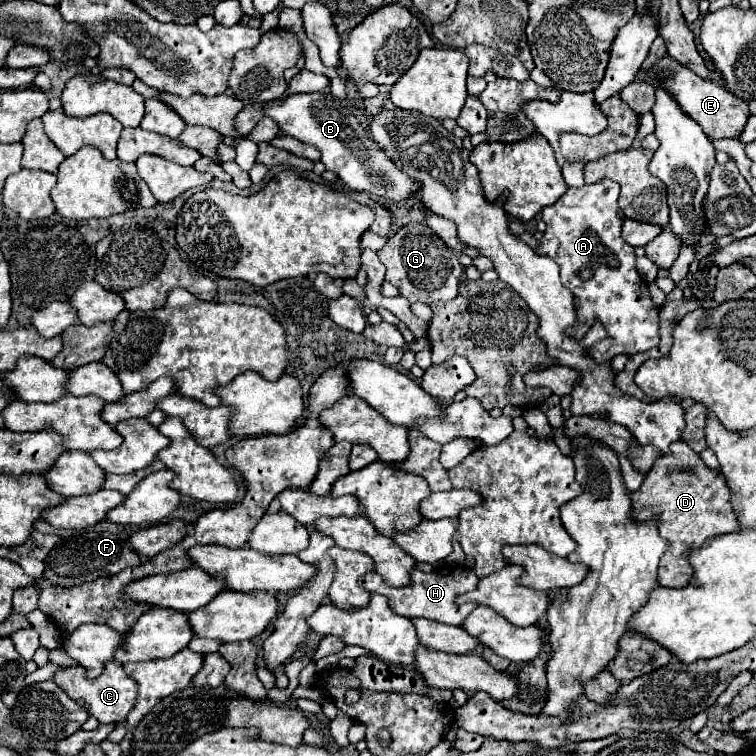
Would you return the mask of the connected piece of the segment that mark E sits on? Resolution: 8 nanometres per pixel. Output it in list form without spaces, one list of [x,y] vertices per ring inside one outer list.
[[[668,55],[660,57],[650,69],[646,69],[646,71],[640,69],[636,73],[636,81],[650,83],[650,85],[652,85],[652,81],[656,81],[660,87],[664,87],[664,91],[672,93],[678,107],[688,117],[692,117],[710,139],[720,139],[720,137],[736,139],[742,133],[742,129],[748,121],[748,115],[750,115],[746,101],[738,99],[736,95],[732,95],[730,91],[726,91],[722,85],[718,85],[714,81],[704,81],[702,77],[696,77],[688,67],[680,65],[678,61],[674,61]]]

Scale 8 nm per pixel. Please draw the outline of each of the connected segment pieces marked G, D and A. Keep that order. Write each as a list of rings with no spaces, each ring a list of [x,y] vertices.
[[[408,223],[402,227],[378,251],[378,257],[386,267],[386,281],[390,281],[410,303],[420,301],[430,305],[434,301],[452,301],[458,295],[462,265],[456,253],[426,223]]]
[[[680,441],[670,445],[670,455],[664,455],[654,463],[654,467],[644,477],[642,487],[630,493],[630,499],[634,519],[656,519],[660,535],[668,541],[668,549],[660,559],[658,567],[658,585],[662,587],[688,585],[692,577],[688,553],[692,551],[692,547],[700,547],[708,537],[732,533],[738,529],[738,521],[730,505],[730,491],[726,479],[710,471],[700,459],[700,455],[696,455],[688,445]]]
[[[602,179],[580,189],[568,191],[554,203],[542,209],[542,219],[548,225],[540,245],[534,249],[560,265],[560,281],[574,295],[576,325],[564,329],[572,339],[582,339],[588,329],[600,321],[608,333],[606,339],[592,345],[586,353],[598,365],[610,363],[616,355],[634,355],[658,345],[658,307],[652,303],[646,281],[636,271],[634,247],[622,241],[620,227],[624,213],[618,207],[620,185],[612,179]]]

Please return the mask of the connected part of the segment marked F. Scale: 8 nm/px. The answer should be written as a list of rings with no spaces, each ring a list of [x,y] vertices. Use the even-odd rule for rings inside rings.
[[[100,521],[98,525],[80,531],[80,535],[62,539],[48,553],[48,557],[44,561],[46,563],[44,579],[48,583],[54,583],[54,585],[72,587],[72,585],[92,581],[98,577],[116,575],[126,567],[140,565],[140,557],[138,557],[138,553],[134,553],[132,545],[128,541],[130,535],[132,535],[132,527],[122,527],[122,525],[116,525],[110,521]]]

